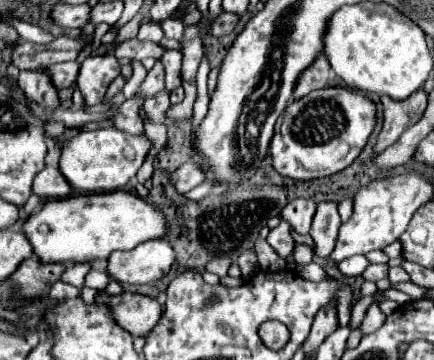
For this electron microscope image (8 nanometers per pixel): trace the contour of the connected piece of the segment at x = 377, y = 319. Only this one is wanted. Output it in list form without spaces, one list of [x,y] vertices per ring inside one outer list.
[[[372,304],[372,306],[368,308],[368,312],[366,312],[366,316],[364,316],[360,328],[362,328],[364,334],[370,334],[370,332],[378,330],[378,328],[384,324],[384,320],[386,320],[386,316],[382,314],[380,306],[378,306],[378,304]]]

